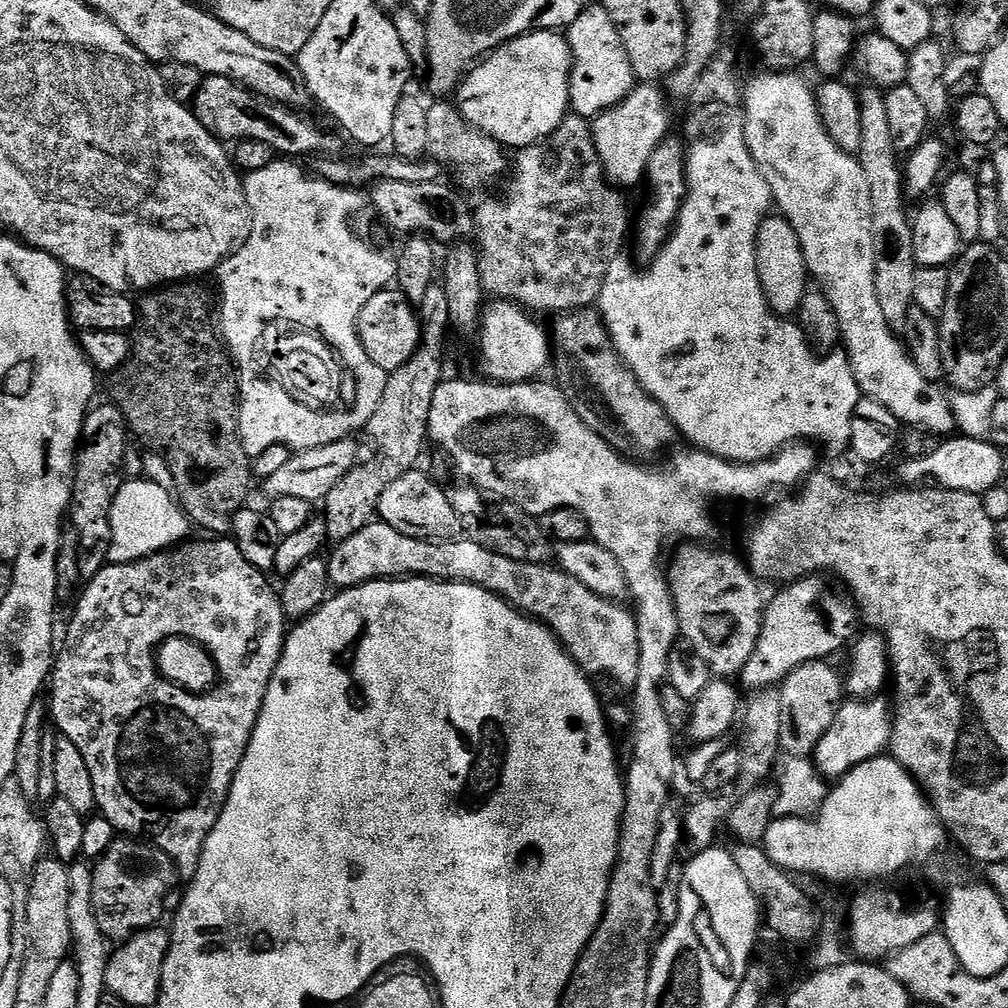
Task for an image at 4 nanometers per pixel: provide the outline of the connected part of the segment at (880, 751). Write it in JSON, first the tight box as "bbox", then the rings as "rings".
{"bbox":[814,698,892,782],"rings":[[[884,698],[845,699],[834,714],[830,730],[826,730],[814,753],[816,769],[824,780],[838,782],[847,772],[854,770],[854,766],[885,755],[892,742],[892,713],[889,701],[887,704]]]}

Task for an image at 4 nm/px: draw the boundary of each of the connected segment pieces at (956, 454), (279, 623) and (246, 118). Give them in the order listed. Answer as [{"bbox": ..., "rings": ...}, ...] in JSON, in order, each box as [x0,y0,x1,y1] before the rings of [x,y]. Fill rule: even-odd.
[{"bbox":[899,434,1005,497],"rings":[[[956,434],[940,442],[934,454],[929,457],[920,460],[905,459],[900,468],[899,483],[904,486],[920,486],[928,481],[942,488],[962,490],[983,497],[985,492],[1003,481],[1000,479],[1004,476],[1004,456],[1005,453],[997,448],[991,439],[976,439]]]},{"bbox":[50,538,286,878],"rings":[[[204,538],[208,540],[189,539],[175,547],[167,548],[162,552],[154,553],[138,561],[125,564],[107,563],[104,569],[87,581],[84,593],[76,604],[76,613],[68,624],[68,633],[64,636],[64,645],[59,645],[54,656],[54,667],[50,673],[50,688],[52,684],[52,700],[50,699],[50,720],[56,726],[59,735],[70,738],[74,746],[82,753],[82,759],[90,770],[90,778],[94,782],[94,798],[99,815],[105,816],[117,830],[117,833],[127,834],[132,838],[147,838],[161,852],[171,858],[175,871],[191,878],[200,864],[200,855],[204,849],[206,838],[210,830],[218,822],[228,801],[232,783],[236,777],[238,766],[248,749],[254,726],[260,717],[262,702],[266,698],[266,690],[272,681],[274,670],[284,652],[286,639],[286,617],[277,589],[272,589],[269,577],[258,571],[242,554],[242,550],[232,538]],[[175,636],[184,636],[200,644],[212,656],[216,663],[218,683],[211,690],[195,693],[188,692],[176,684],[164,679],[157,671],[157,662],[154,653],[164,640]]]},{"bbox":[190,76,340,158],"rings":[[[205,76],[190,107],[196,113],[198,122],[202,122],[211,136],[221,142],[253,140],[256,144],[273,148],[276,154],[284,158],[315,157],[317,154],[340,152],[339,138],[334,133],[327,132],[322,125],[315,124],[310,117],[304,116],[308,114],[301,114],[297,109],[280,104],[277,100],[268,100],[257,92],[250,92],[230,78]]]}]

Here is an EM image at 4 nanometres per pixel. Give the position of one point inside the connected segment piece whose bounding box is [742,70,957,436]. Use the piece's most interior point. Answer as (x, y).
(820, 189)

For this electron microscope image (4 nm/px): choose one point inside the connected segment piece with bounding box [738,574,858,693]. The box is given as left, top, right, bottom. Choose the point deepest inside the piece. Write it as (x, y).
(803, 623)

